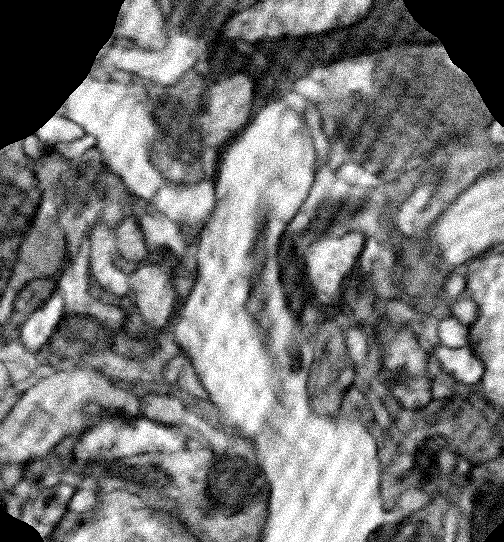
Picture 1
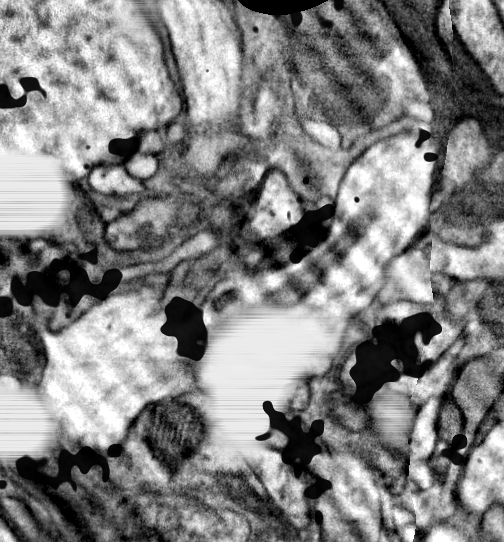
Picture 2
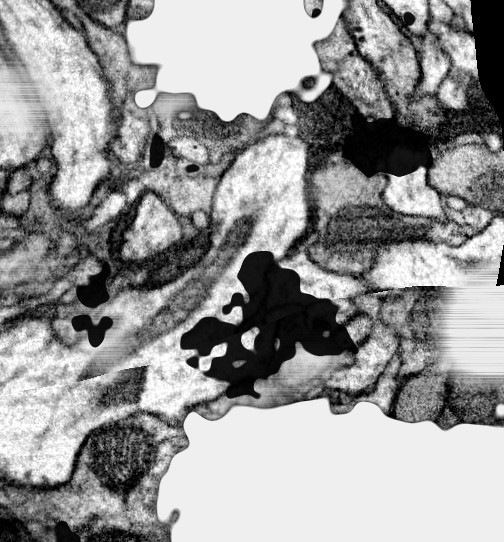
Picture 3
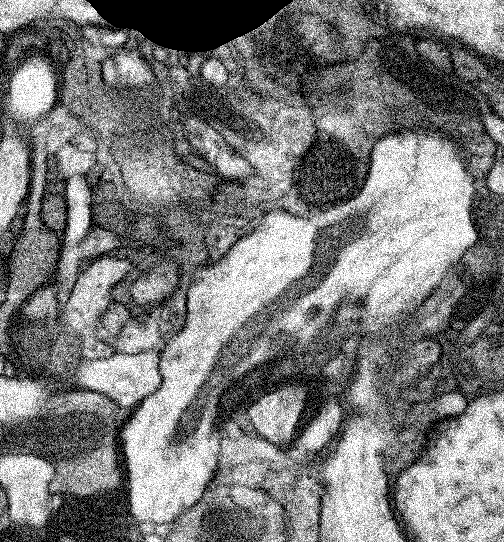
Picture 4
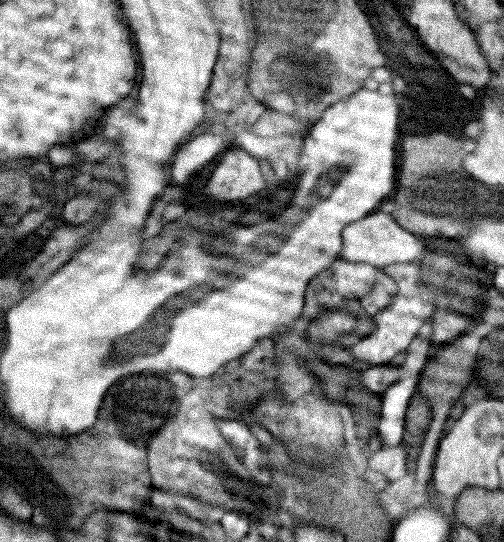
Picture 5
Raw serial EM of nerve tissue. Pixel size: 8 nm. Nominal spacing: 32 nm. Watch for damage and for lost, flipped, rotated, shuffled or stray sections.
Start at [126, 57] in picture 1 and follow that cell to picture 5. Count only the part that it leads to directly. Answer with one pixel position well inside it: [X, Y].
[497, 161]

